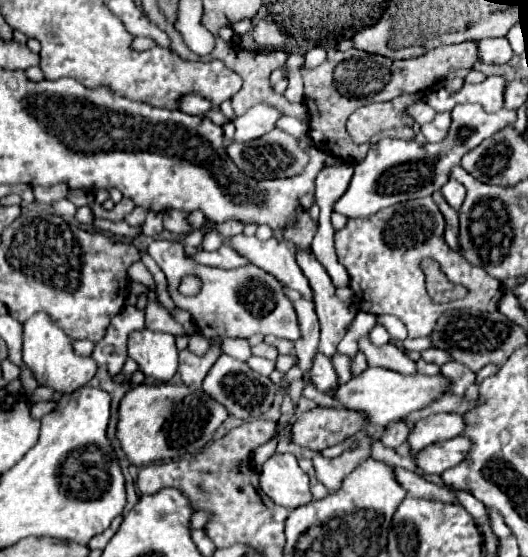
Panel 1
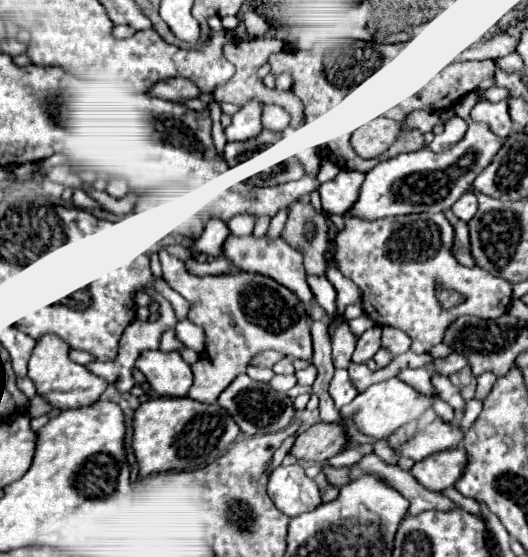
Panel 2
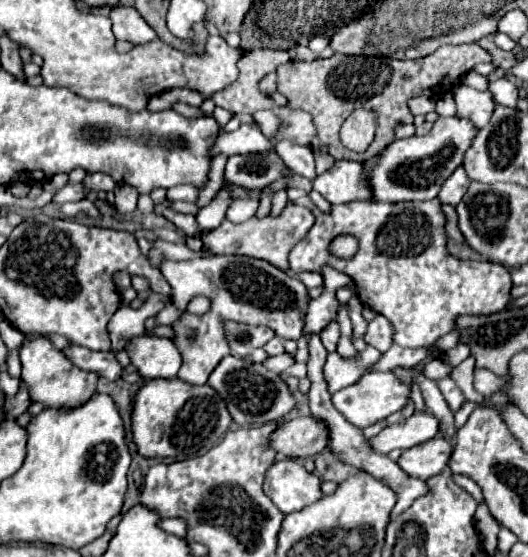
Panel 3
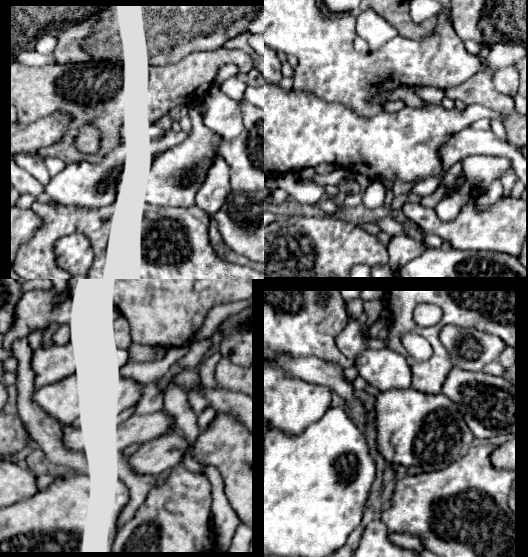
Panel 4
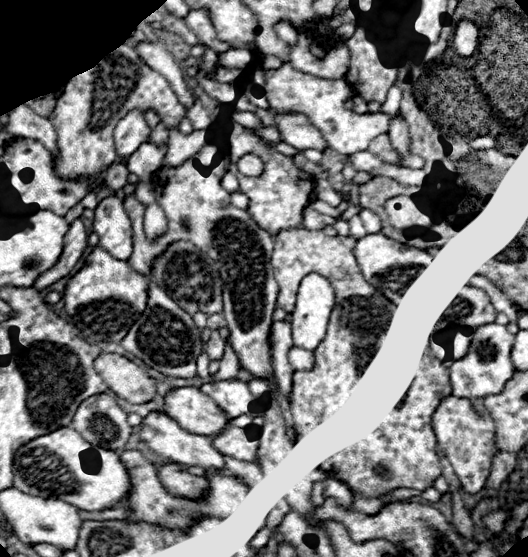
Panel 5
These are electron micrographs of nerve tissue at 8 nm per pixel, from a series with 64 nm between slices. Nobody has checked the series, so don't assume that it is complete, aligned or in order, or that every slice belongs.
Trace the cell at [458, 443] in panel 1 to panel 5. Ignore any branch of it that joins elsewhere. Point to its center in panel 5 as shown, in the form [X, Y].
[176, 480]

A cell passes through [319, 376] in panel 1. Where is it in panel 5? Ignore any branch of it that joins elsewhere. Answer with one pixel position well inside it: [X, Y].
[233, 399]

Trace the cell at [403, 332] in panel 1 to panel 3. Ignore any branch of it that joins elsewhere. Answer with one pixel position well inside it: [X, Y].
[379, 333]

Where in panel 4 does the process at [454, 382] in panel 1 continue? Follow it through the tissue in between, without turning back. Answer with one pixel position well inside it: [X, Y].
[207, 371]

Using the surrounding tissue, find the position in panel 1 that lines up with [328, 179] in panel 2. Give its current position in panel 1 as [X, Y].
[323, 172]

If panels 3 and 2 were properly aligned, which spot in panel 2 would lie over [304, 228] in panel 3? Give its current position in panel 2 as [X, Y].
[309, 236]

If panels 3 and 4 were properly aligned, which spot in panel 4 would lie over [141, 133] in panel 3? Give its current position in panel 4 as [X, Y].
[386, 131]

